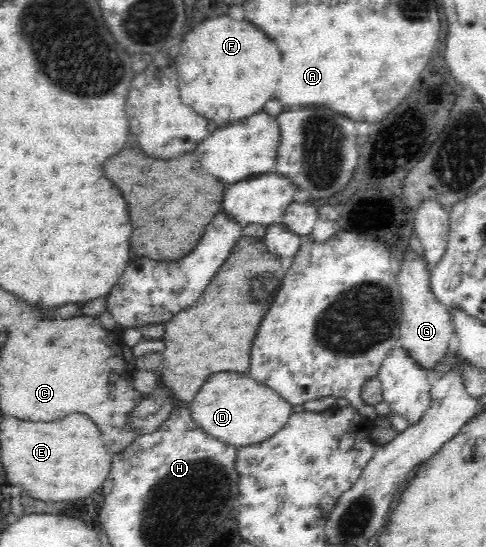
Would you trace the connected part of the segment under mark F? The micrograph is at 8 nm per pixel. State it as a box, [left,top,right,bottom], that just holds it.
[175,18,281,129]

